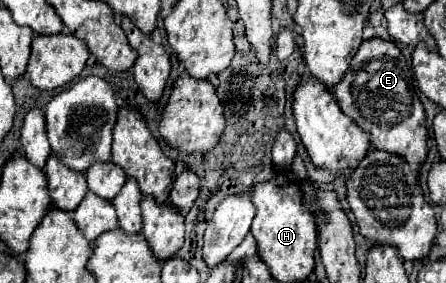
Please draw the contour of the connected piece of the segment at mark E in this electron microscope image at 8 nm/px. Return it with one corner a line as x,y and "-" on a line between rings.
373,37
361,43
351,59
349,73
331,89
339,107
363,131
371,135
371,145
389,153
401,155
407,163
419,165
427,157
427,127
425,111
415,91
415,77
393,41

